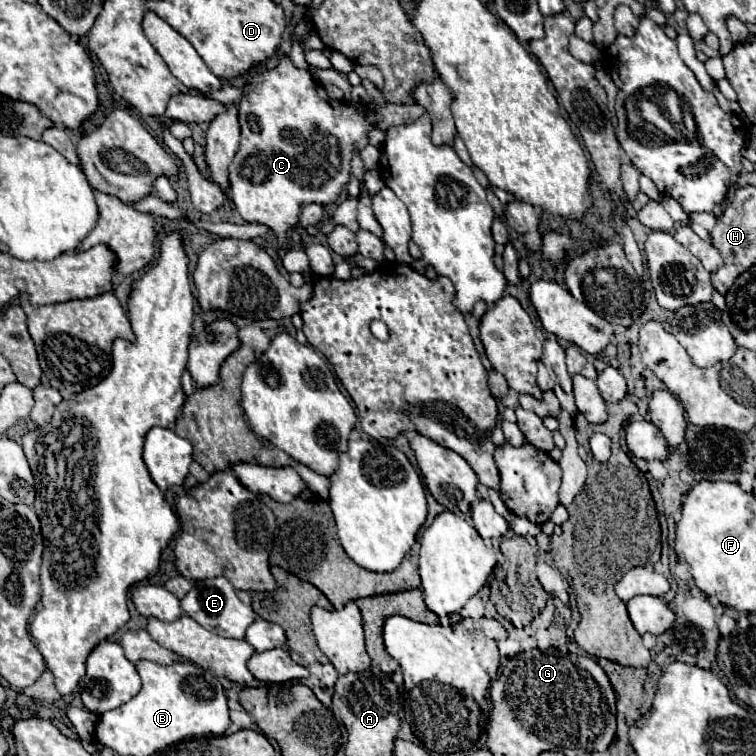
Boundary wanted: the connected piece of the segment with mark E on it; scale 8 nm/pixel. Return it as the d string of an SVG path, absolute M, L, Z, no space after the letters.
M225 577L195 581L191 591L181 599L181 611L185 615L189 615L191 619L195 619L205 629L209 629L209 631L213 631L221 637L235 637L235 639L243 639L245 629L257 619L255 611L249 605L243 605L239 601L239 597L235 595L233 585Z

